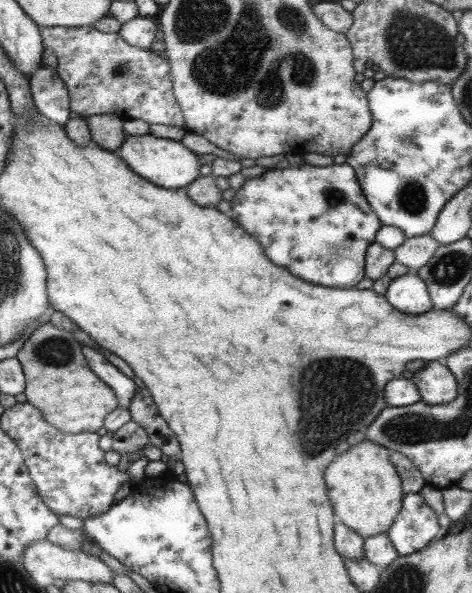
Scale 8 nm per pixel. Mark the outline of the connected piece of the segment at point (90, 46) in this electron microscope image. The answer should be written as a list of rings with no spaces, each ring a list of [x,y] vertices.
[[[55,26],[38,28],[43,47],[48,47],[55,54],[56,74],[65,84],[68,91],[69,110],[86,119],[91,115],[115,115],[122,122],[129,119],[140,119],[148,124],[159,124],[183,128],[182,114],[172,94],[170,67],[163,51],[153,53],[149,48],[135,47],[121,39],[118,33],[103,33],[93,26],[67,28]]]

